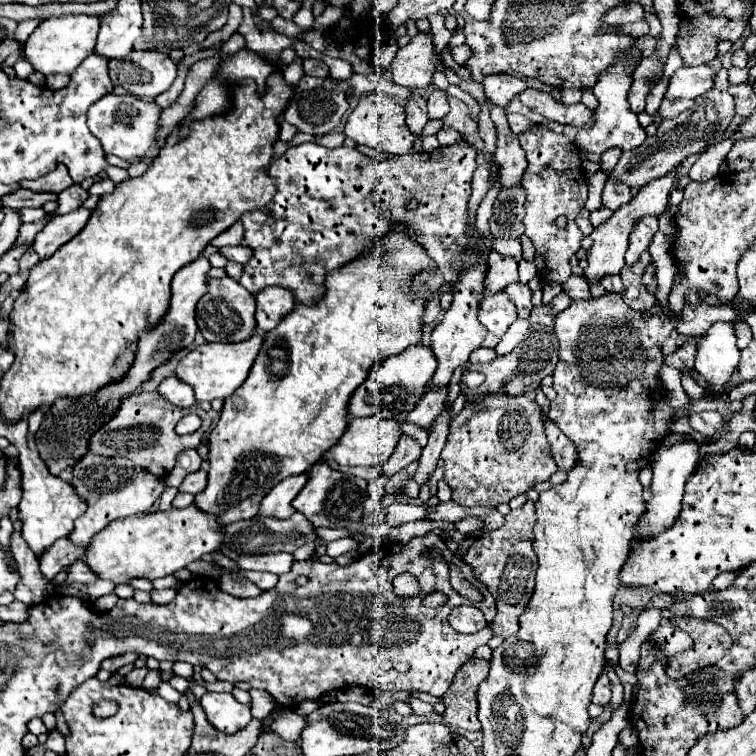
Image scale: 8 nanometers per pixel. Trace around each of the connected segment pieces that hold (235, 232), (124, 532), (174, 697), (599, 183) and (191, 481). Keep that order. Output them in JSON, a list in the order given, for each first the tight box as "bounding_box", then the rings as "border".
[{"bounding_box":[215,221,243,247],"border":[[[235,221],[227,231],[217,235],[215,247],[225,247],[225,245],[239,245],[243,239],[243,225],[241,221]]]},{"bounding_box":[87,505,223,585],"border":[[[189,505],[185,509],[169,509],[169,511],[155,511],[155,513],[143,513],[135,517],[115,519],[115,523],[107,525],[95,539],[91,541],[91,547],[87,549],[87,565],[101,577],[109,579],[115,585],[127,583],[133,577],[145,577],[149,581],[165,575],[173,575],[175,571],[187,567],[191,561],[197,561],[213,551],[217,551],[223,545],[223,525],[219,523],[219,515],[201,511],[197,505]]]},{"bounding_box":[157,683,181,703],"border":[[[161,683],[157,689],[157,695],[163,697],[165,701],[171,701],[171,703],[177,703],[181,699],[181,693],[177,689],[173,689],[169,683]]]},{"bounding_box":[585,169,607,211],"border":[[[601,169],[597,173],[593,173],[593,175],[587,177],[587,183],[589,183],[589,199],[587,199],[585,207],[589,211],[601,207],[601,191],[605,187],[605,181],[607,181],[607,175],[603,175]]]},{"bounding_box":[179,467,207,495],"border":[[[201,467],[199,471],[195,471],[195,473],[191,473],[191,475],[187,475],[187,477],[183,479],[179,491],[197,495],[197,493],[201,493],[205,487],[207,487],[207,469]]]}]

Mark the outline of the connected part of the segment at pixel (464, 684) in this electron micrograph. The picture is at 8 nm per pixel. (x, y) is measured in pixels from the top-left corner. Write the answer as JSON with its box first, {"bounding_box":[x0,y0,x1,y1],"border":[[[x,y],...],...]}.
{"bounding_box":[441,659,489,731],"border":[[[471,659],[455,675],[453,685],[441,697],[445,713],[441,721],[453,731],[479,731],[481,723],[477,719],[477,689],[479,683],[489,673],[489,661]]]}

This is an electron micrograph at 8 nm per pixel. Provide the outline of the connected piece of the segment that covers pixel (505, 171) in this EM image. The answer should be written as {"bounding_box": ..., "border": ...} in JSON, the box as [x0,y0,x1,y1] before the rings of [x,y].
{"bounding_box":[485,99,527,191],"border":[[[485,99],[485,103],[491,109],[491,121],[497,127],[497,149],[493,155],[493,163],[495,163],[497,171],[491,173],[489,181],[493,187],[499,187],[499,191],[519,187],[521,177],[527,169],[527,159],[523,155],[519,139],[509,129],[505,109],[491,103],[491,99]]]}

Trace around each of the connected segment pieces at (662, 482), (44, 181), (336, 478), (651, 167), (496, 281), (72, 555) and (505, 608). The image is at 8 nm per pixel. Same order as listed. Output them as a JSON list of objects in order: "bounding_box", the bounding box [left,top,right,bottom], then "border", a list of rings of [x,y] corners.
[{"bounding_box":[633,433,701,539],"border":[[[683,433],[683,439],[679,443],[673,443],[669,447],[659,447],[653,453],[653,457],[651,457],[651,467],[653,467],[653,483],[651,483],[653,499],[647,503],[647,511],[639,519],[633,537],[641,539],[645,535],[657,535],[659,531],[671,527],[671,523],[675,521],[675,517],[681,511],[681,499],[683,499],[685,483],[695,473],[695,467],[697,467],[699,459],[701,459],[699,443],[689,433]]]},{"bounding_box":[19,163,73,193],"border":[[[59,163],[51,173],[47,173],[41,179],[35,179],[35,181],[23,179],[23,181],[19,181],[21,187],[31,189],[31,191],[41,191],[41,193],[61,193],[71,183],[73,183],[73,179],[69,177],[69,171],[67,171],[67,167],[63,163]]]},{"bounding_box":[293,461,369,529],"border":[[[327,461],[315,463],[307,473],[309,473],[309,481],[301,489],[301,493],[295,497],[293,507],[301,511],[303,515],[307,515],[307,519],[311,519],[313,525],[339,529],[339,527],[347,527],[347,523],[351,521],[361,519],[365,501],[369,499],[369,485],[365,479],[335,471],[327,465]]]},{"bounding_box":[609,89,735,189],"border":[[[711,89],[709,93],[695,99],[693,109],[687,109],[673,119],[663,119],[659,123],[655,135],[647,137],[641,147],[621,153],[621,159],[615,165],[615,169],[611,171],[609,179],[625,183],[631,189],[641,189],[649,181],[653,181],[659,175],[665,175],[667,171],[671,171],[671,167],[679,165],[689,155],[697,155],[703,147],[715,143],[717,137],[721,139],[727,133],[727,129],[731,127],[733,117],[735,117],[733,97],[727,91]]]},{"bounding_box":[483,251,519,297],"border":[[[489,251],[483,297],[491,297],[491,295],[499,293],[503,287],[507,287],[509,283],[517,283],[517,281],[519,281],[517,261],[513,257],[501,255],[497,251]]]},{"bounding_box":[39,539,83,581],"border":[[[59,539],[39,555],[39,569],[47,581],[53,581],[65,565],[71,565],[81,557],[83,551],[79,551],[79,547],[67,543],[67,539]]]},{"bounding_box":[463,501,537,639],"border":[[[527,501],[523,507],[511,509],[503,527],[491,533],[483,533],[463,555],[463,561],[473,569],[475,579],[483,583],[497,601],[497,615],[491,623],[491,629],[503,639],[509,639],[519,631],[519,617],[533,595],[537,571],[537,555],[533,551],[533,525],[535,507],[533,501]]]}]

